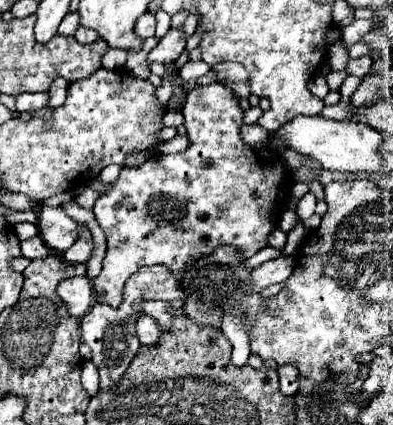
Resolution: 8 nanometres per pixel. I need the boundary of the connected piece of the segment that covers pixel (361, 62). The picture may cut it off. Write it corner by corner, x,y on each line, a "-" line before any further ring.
359,57
359,59
349,59
347,63
347,71
349,75
357,75
357,77
365,77
369,73
373,59
371,57

